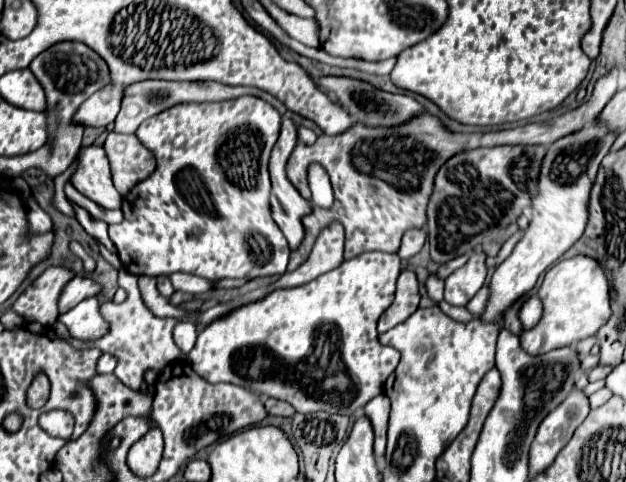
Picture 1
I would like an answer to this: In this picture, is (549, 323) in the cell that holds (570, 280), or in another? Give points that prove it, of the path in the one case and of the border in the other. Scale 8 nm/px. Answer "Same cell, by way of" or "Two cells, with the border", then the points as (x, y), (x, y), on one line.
Same cell, by way of (564, 303)

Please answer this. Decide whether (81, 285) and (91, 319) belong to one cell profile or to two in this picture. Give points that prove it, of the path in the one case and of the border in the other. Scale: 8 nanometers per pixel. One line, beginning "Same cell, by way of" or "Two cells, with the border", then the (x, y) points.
Two cells, with the border (59, 315), (65, 314), (66, 312), (68, 312), (68, 310), (71, 310), (74, 306), (79, 305), (80, 302), (83, 302), (88, 298), (98, 297)

